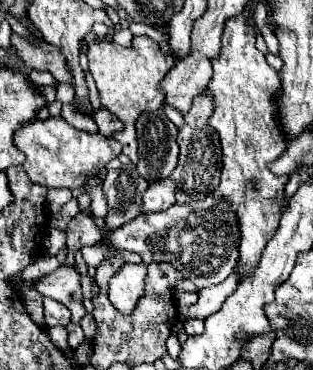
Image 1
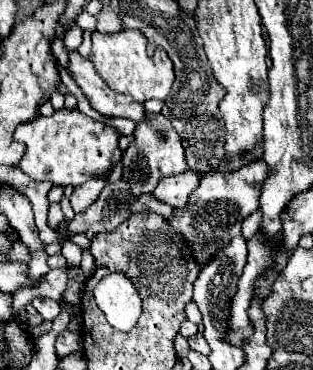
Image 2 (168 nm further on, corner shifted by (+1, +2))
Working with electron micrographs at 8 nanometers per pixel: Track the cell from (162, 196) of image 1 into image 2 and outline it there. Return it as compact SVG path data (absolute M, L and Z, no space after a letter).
M183 171L181 175L161 179L161 183L153 191L153 197L171 207L185 207L189 193L197 185L199 185L199 175L193 175L193 171Z

